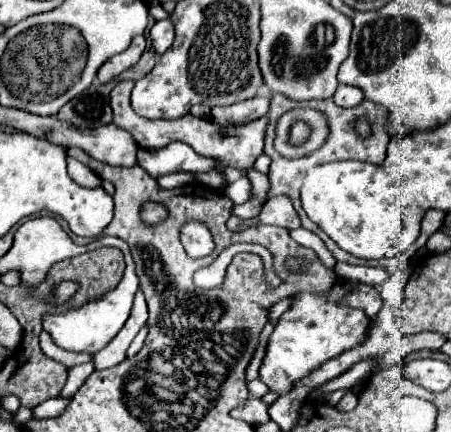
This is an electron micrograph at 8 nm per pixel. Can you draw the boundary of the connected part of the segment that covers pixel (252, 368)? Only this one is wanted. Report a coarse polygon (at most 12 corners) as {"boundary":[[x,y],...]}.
{"boundary":[[259,344],[249,366],[247,378],[257,378],[257,368],[261,364],[265,346]]}

